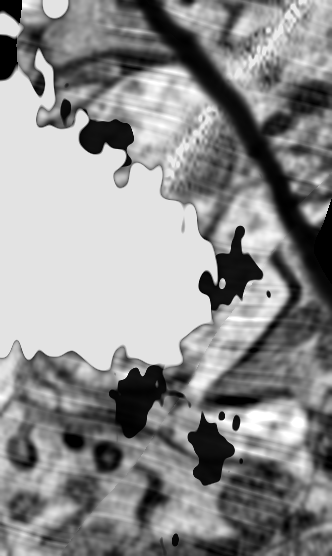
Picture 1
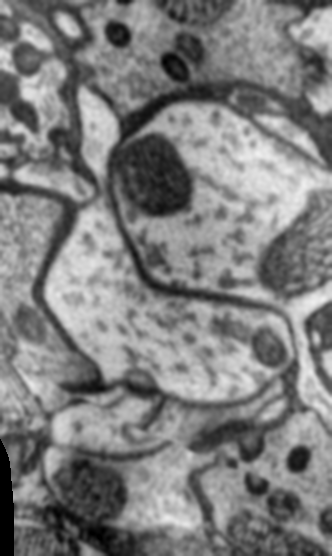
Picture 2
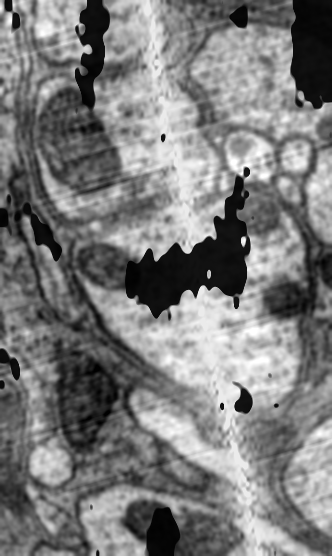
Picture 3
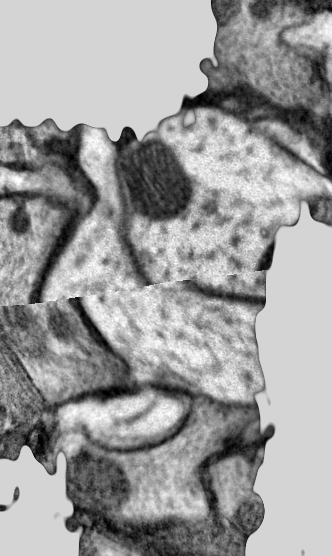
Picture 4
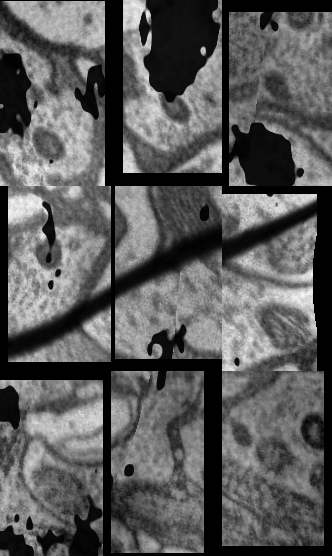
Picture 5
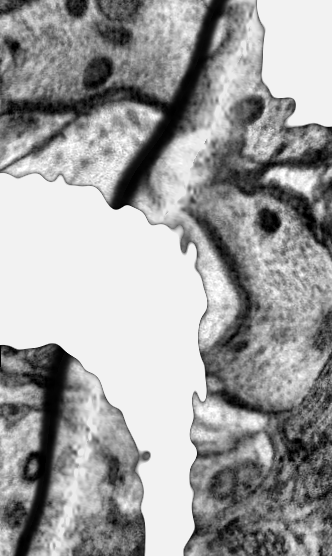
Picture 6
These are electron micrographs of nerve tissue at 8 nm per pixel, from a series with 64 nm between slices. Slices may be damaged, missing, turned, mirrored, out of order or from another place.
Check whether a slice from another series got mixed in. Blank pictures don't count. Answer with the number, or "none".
3

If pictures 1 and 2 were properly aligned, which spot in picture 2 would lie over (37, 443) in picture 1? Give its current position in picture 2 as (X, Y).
(288, 451)

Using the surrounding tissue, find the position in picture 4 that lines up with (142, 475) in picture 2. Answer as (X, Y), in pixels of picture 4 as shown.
(146, 468)

